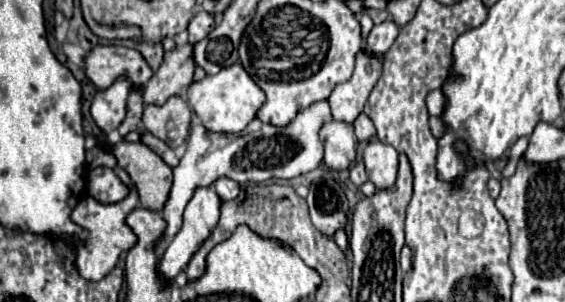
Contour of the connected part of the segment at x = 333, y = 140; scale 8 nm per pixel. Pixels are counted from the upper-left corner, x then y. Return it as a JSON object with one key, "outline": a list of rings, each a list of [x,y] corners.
{"outline":[[[330,121],[320,129],[320,139],[324,143],[322,163],[334,171],[346,171],[356,161],[358,139],[354,135],[354,125],[342,121]]]}

